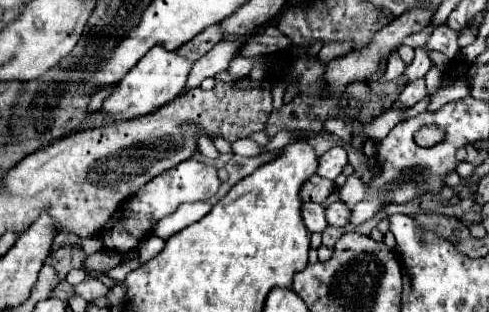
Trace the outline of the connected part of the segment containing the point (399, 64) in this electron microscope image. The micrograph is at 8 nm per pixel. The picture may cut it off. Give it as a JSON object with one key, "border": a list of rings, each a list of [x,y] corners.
{"border":[[[393,51],[393,53],[391,53],[391,57],[389,57],[389,63],[387,63],[387,71],[385,71],[385,75],[381,77],[381,83],[395,81],[395,79],[403,73],[403,69],[405,69],[405,63],[401,61],[399,53],[397,53],[397,51]]]}

